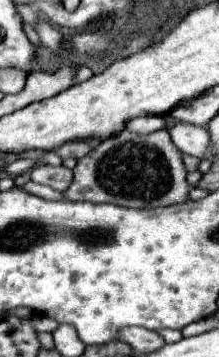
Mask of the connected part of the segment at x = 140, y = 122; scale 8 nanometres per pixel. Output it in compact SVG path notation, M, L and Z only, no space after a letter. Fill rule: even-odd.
M142 116L142 118L132 118L126 122L126 128L134 134L150 134L156 130L164 128L162 116Z

